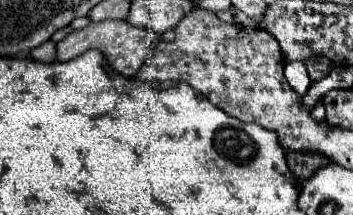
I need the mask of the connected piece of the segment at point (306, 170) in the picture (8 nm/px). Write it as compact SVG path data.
M288 152L286 160L288 160L290 172L300 180L308 180L318 168L330 164L330 160L322 160L322 156L310 156L310 152L300 152L300 154Z

